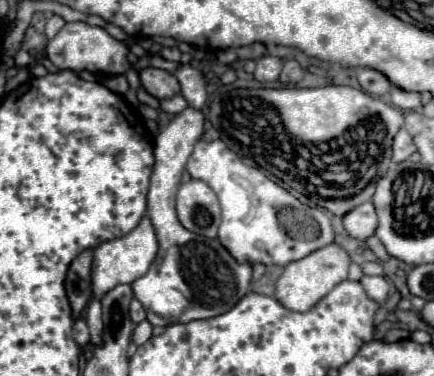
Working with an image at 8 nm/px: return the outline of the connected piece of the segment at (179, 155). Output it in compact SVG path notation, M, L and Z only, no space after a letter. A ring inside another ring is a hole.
M187 106L183 112L175 114L169 126L165 126L155 138L155 166L147 194L147 216L153 222L159 252L149 272L131 284L135 298L143 304L147 320L153 326L169 326L175 322L219 316L231 310L247 294L251 282L251 264L237 264L217 238L207 240L187 232L175 216L175 192L193 146L203 136L203 124L205 118L201 110Z

